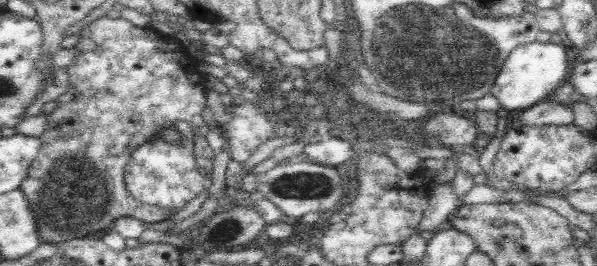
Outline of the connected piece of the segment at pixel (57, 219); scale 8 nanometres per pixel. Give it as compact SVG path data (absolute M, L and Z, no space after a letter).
M102 17L86 25L81 30L81 38L78 45L75 46L80 50L80 55L74 60L70 66L68 66L68 75L70 75L69 82L72 83L67 96L63 98L63 103L60 107L52 113L52 124L48 124L44 135L40 136L44 146L40 148L40 151L36 155L36 158L30 163L27 177L22 181L19 188L22 189L22 193L26 195L26 199L30 201L30 207L32 211L36 212L37 226L39 226L39 235L43 242L64 242L66 240L72 240L72 238L84 238L92 232L96 232L96 228L112 228L113 222L121 217L130 216L134 217L146 224L152 222L160 222L170 219L177 210L162 210L156 206L144 205L142 202L136 201L132 196L128 195L126 187L124 186L124 168L128 164L130 155L138 146L148 143L151 138L160 132L165 127L174 126L177 122L185 121L192 126L194 131L194 149L196 150L196 162L200 170L204 175L211 178L212 164L214 162L216 152L212 150L207 141L207 134L209 132L210 124L206 124L204 118L202 118L202 111L206 106L206 84L204 82L204 76L199 70L199 62L193 56L192 49L185 49L185 47L178 41L174 40L162 40L147 27L136 27L132 25L128 20L124 18L112 19L108 17Z

